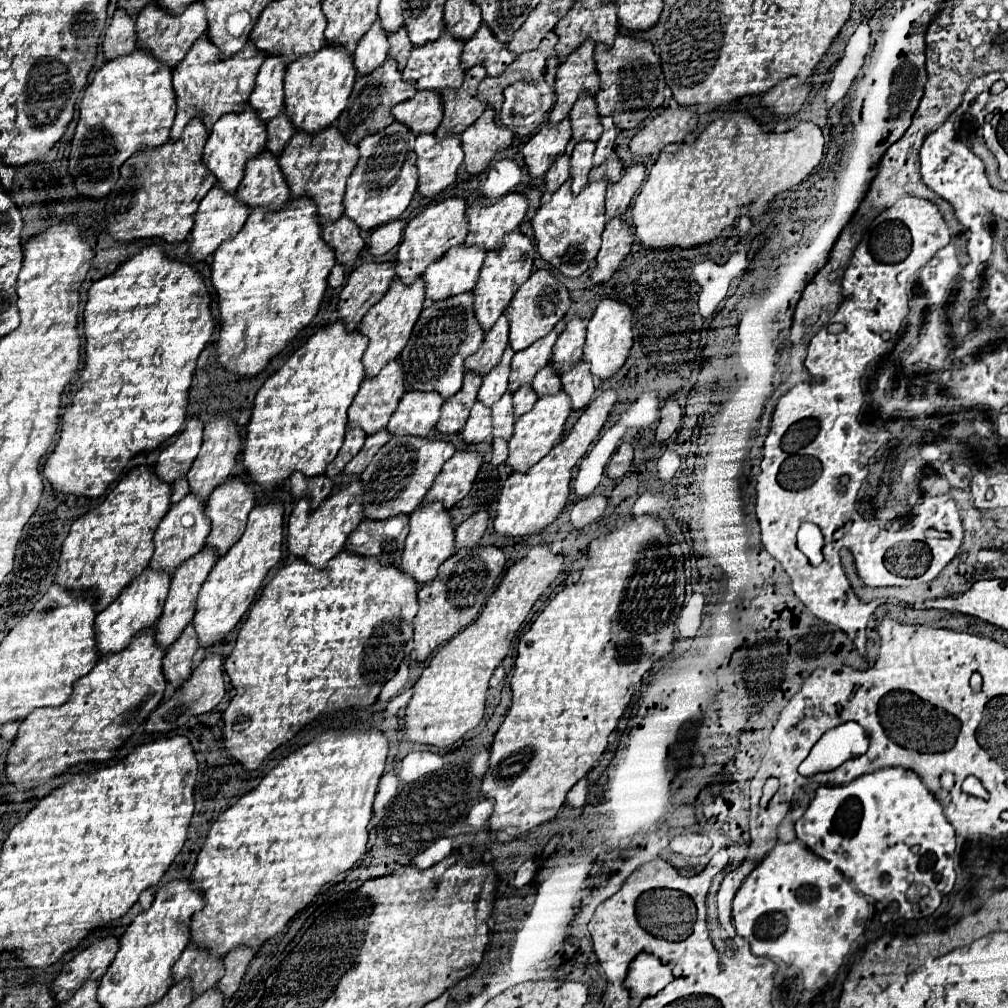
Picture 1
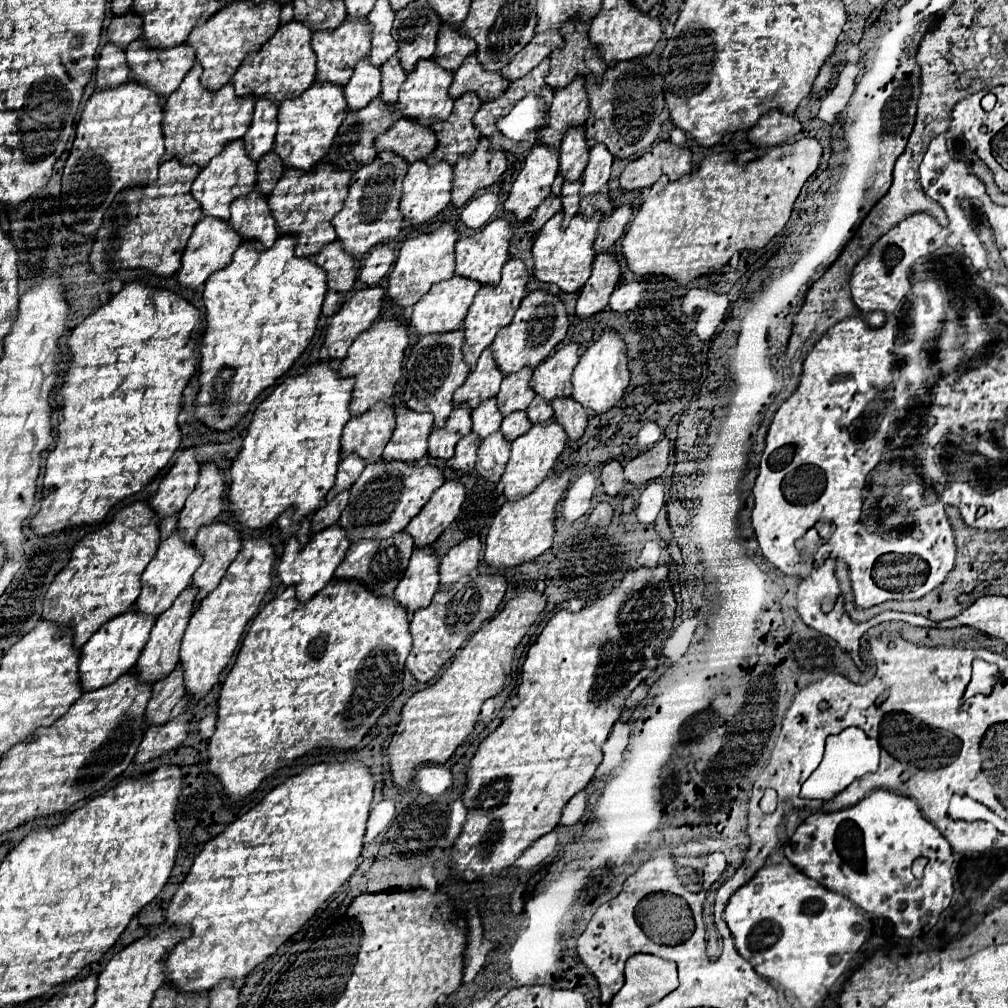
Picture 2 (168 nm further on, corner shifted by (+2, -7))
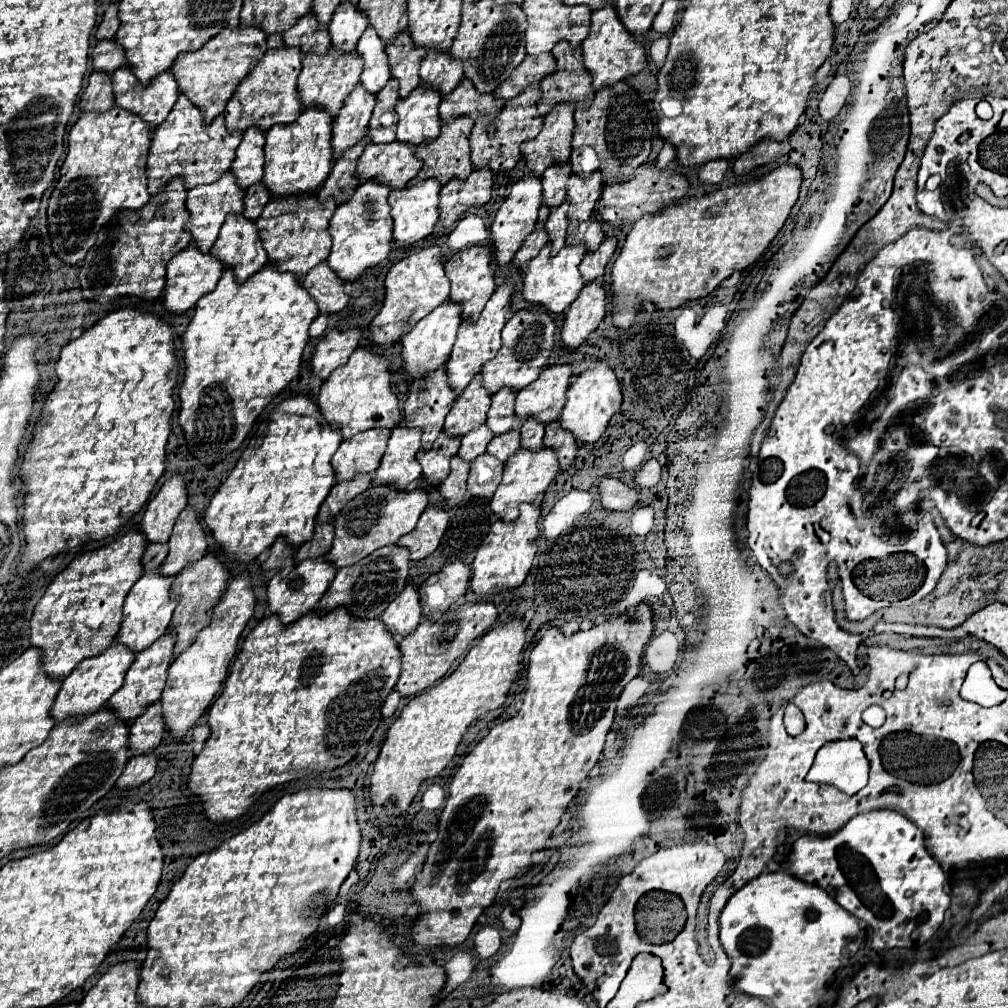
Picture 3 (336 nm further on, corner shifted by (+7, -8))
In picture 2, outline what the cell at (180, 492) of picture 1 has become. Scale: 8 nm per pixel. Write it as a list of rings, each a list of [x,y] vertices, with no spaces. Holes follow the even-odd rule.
[[[175,512],[173,516],[163,518],[163,520],[159,522],[159,530],[161,530],[161,536],[163,536],[163,538],[167,538],[169,532],[173,532],[173,530],[177,528],[177,520],[179,520],[179,512]]]

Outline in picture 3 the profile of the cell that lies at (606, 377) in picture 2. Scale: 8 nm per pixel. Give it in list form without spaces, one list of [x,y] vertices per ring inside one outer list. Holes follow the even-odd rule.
[[[598,361],[598,363],[594,363],[592,369],[578,375],[576,381],[570,385],[570,389],[566,393],[566,405],[562,409],[560,425],[562,425],[562,429],[566,429],[574,435],[578,445],[596,443],[604,435],[608,421],[620,409],[620,405],[622,405],[620,383],[608,365],[604,361]]]

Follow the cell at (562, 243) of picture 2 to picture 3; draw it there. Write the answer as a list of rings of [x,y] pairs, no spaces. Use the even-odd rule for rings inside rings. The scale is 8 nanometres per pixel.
[[[546,245],[540,251],[540,255],[528,263],[522,291],[524,299],[532,305],[542,305],[550,313],[562,313],[566,307],[570,307],[584,287],[584,281],[578,271],[584,253],[586,253],[584,245],[574,245],[574,247],[562,247],[562,251],[556,257],[550,257],[550,245]]]

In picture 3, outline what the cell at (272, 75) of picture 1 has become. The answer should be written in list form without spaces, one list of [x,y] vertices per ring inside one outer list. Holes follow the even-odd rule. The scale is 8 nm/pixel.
[[[250,127],[242,143],[236,151],[236,159],[232,163],[232,173],[236,177],[236,183],[240,189],[248,189],[250,185],[256,185],[256,181],[262,181],[264,173],[264,133],[256,127]]]

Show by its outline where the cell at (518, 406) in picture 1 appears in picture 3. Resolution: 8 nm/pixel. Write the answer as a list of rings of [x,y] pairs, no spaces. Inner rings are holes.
[[[508,431],[504,435],[498,435],[490,441],[488,453],[506,463],[516,451],[520,449],[520,433],[518,431]]]

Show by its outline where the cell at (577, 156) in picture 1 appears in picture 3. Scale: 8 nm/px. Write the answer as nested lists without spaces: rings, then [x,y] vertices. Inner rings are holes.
[[[564,201],[560,207],[550,211],[550,217],[546,221],[546,231],[548,231],[548,239],[552,245],[552,257],[564,247],[566,241],[566,227],[568,227],[568,203]]]

